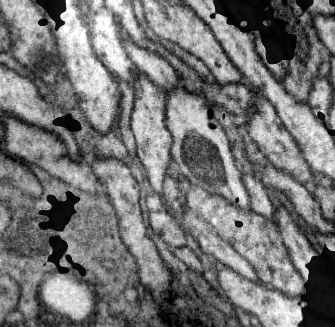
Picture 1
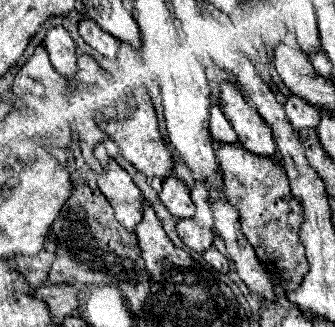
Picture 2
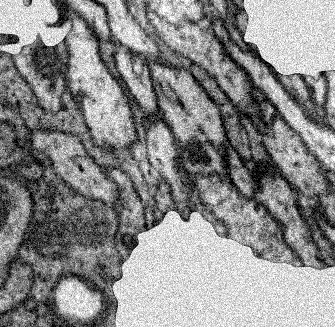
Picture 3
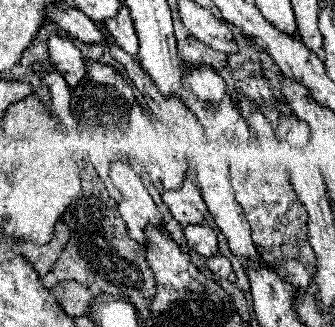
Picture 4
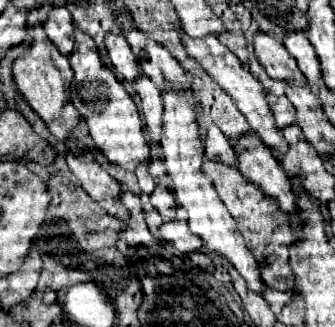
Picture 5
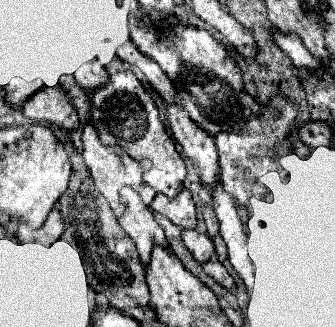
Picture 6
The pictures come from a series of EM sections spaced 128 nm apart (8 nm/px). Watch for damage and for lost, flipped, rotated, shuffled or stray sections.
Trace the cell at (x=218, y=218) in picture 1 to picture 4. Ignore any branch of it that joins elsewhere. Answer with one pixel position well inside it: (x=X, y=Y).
(x=278, y=224)

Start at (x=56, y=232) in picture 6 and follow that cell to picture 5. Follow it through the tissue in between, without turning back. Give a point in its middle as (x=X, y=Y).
(x=15, y=288)

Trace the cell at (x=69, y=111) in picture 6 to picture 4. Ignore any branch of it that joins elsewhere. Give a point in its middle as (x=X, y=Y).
(x=28, y=118)

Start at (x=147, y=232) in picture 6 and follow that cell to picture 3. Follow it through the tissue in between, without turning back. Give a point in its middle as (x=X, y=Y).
(x=66, y=152)

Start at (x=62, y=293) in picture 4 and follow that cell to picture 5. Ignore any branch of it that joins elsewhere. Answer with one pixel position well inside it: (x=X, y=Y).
(x=35, y=311)

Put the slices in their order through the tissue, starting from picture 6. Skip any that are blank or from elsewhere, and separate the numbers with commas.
6, 4, 2, 5, 3, 1

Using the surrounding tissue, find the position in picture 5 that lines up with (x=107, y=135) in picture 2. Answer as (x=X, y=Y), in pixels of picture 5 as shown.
(x=99, y=140)

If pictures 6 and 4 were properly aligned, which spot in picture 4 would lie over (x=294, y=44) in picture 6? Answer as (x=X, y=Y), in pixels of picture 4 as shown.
(x=284, y=45)

